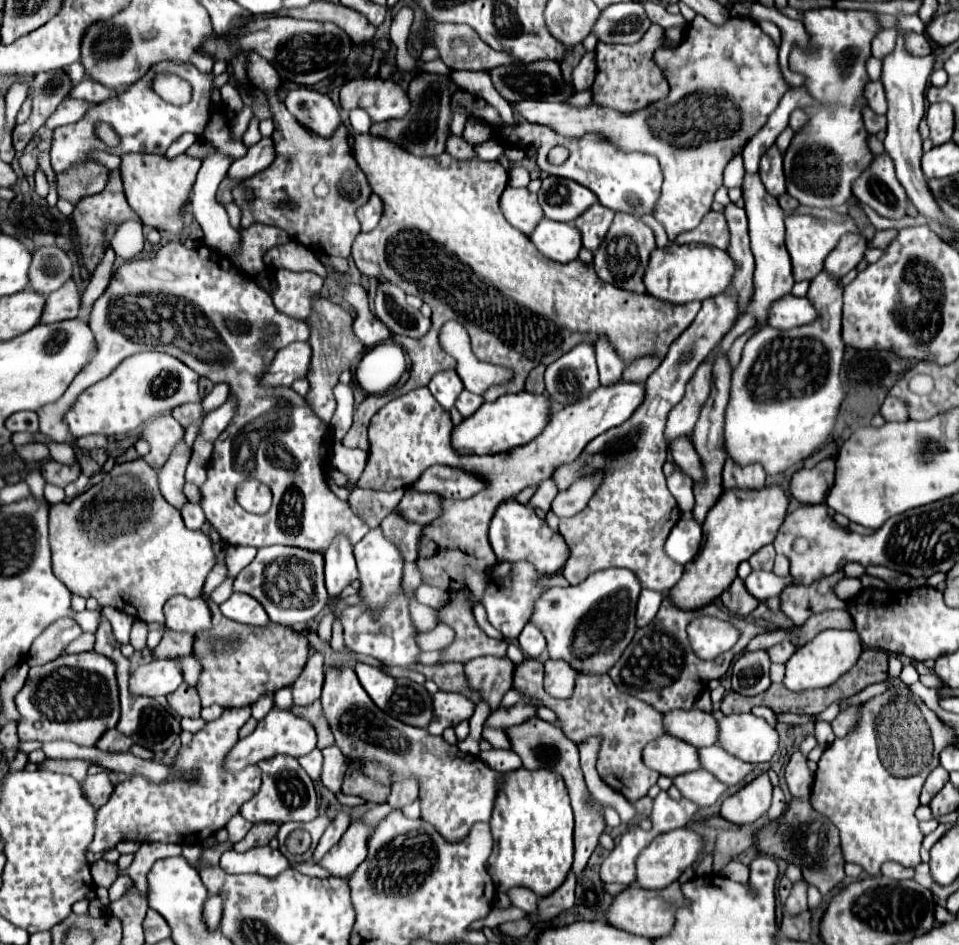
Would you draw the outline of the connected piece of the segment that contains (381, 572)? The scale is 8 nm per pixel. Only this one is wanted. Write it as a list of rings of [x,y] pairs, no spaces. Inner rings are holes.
[[[373,528],[355,544],[355,560],[359,570],[359,606],[347,606],[339,622],[343,626],[345,646],[353,652],[373,656],[385,666],[413,666],[421,648],[417,646],[417,628],[409,614],[411,598],[403,592],[403,556],[399,548],[383,536],[381,528]]]

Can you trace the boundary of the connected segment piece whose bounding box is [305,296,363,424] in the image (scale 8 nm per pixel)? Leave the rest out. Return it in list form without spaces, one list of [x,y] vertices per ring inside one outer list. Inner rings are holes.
[[[321,296],[315,298],[315,314],[311,314],[311,318],[309,318],[309,326],[311,326],[309,346],[313,350],[313,356],[311,356],[311,366],[307,372],[309,394],[305,396],[305,402],[309,404],[309,408],[315,412],[315,416],[323,424],[331,422],[331,416],[337,408],[333,388],[337,386],[341,372],[351,370],[363,354],[363,346],[359,346],[359,342],[355,342],[355,336],[351,334],[351,322],[353,322],[353,318],[349,312],[323,300]]]

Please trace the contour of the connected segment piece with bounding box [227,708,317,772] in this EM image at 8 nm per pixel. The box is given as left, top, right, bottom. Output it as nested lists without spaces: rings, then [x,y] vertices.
[[[273,708],[257,724],[253,734],[249,734],[247,738],[243,738],[235,744],[235,750],[231,750],[231,756],[227,756],[227,770],[235,772],[235,770],[241,770],[247,764],[257,764],[259,760],[271,758],[275,754],[287,754],[287,756],[293,756],[293,758],[301,758],[301,756],[309,754],[315,746],[317,746],[317,732],[315,732],[311,722],[295,716],[291,710]]]

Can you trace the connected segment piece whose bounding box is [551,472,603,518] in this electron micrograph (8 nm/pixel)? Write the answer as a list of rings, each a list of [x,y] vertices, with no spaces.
[[[597,472],[593,476],[583,476],[581,482],[575,482],[569,490],[559,492],[551,506],[553,514],[557,518],[567,518],[567,516],[575,516],[577,512],[581,512],[587,506],[587,502],[591,500],[591,496],[595,494],[601,478],[603,478],[601,472]]]

